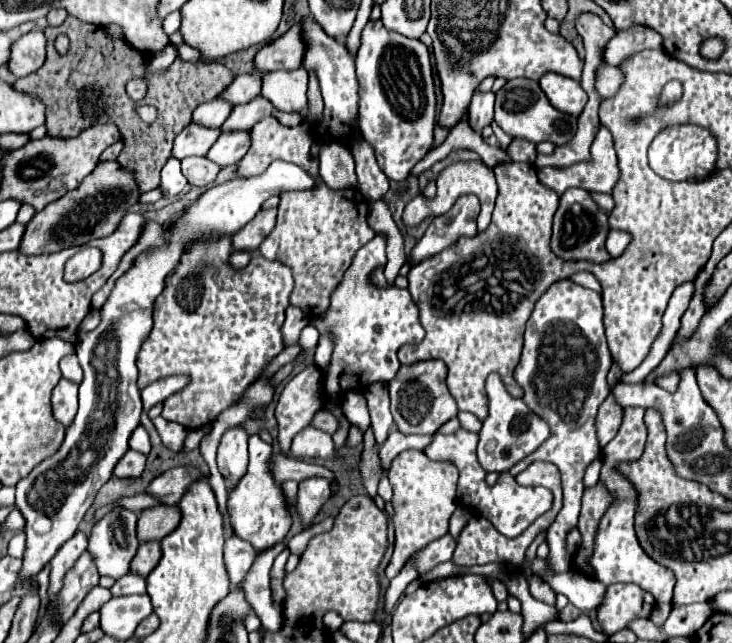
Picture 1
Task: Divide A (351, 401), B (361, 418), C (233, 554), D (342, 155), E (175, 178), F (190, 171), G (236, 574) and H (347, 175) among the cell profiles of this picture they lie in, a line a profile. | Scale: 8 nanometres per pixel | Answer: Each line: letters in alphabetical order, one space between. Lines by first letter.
A B
C G
D H
E
F

